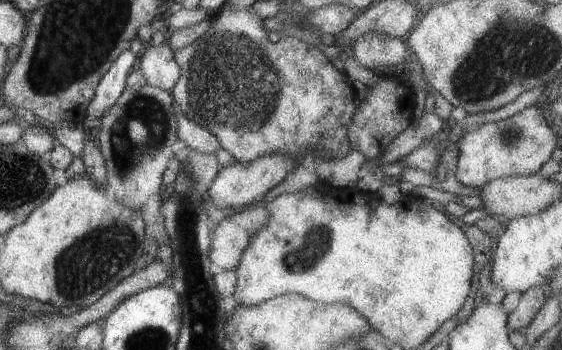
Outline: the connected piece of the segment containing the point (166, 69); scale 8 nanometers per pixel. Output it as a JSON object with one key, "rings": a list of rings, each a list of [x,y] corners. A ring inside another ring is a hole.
{"rings":[[[168,33],[164,42],[157,43],[157,47],[145,45],[137,56],[135,68],[140,68],[147,86],[170,91],[177,83],[180,72],[175,63],[173,52],[167,45]]]}

